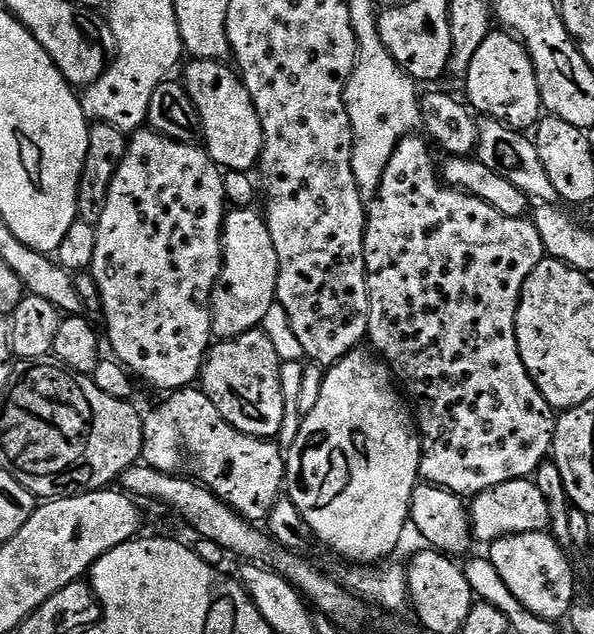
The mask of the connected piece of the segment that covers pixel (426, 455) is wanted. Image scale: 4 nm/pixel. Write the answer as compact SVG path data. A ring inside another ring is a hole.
M417 137L404 138L397 145L383 172L383 180L379 184L377 193L373 195L367 206L365 219L365 271L369 289L367 342L393 373L394 379L407 395L415 411L415 421L421 435L420 477L428 485L438 486L453 494L476 496L499 484L507 484L511 480L536 475L539 464L550 457L553 448L553 433L557 427L555 411L547 404L547 400L543 400L543 392L539 392L535 380L531 380L519 356L519 340L517 339L517 309L521 303L523 284L527 276L535 272L541 259L546 257L545 245L528 217L503 216L503 212L491 208L491 204L465 194L461 190L446 186L441 180L438 163L436 161L433 163L433 158L429 155L430 143L424 137L421 137L422 139Z

